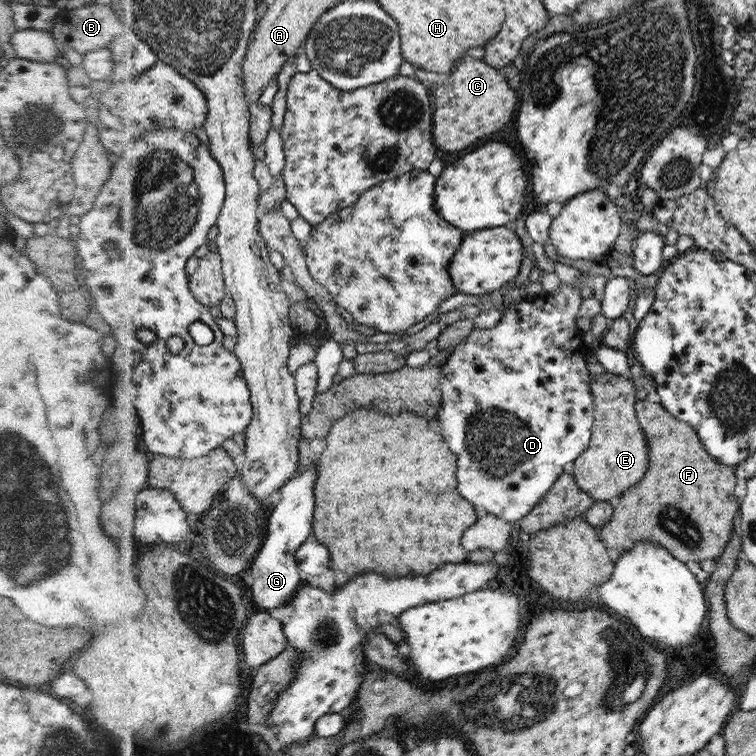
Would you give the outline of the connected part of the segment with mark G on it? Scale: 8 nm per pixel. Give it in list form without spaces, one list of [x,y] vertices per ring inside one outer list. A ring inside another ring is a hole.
[[[318,463],[311,464],[302,474],[292,478],[280,492],[274,509],[268,512],[266,538],[260,549],[256,562],[247,572],[252,586],[250,602],[257,609],[272,610],[282,608],[292,602],[294,596],[304,586],[302,570],[298,566],[297,552],[314,532],[314,514],[316,514],[316,480],[318,480]]]

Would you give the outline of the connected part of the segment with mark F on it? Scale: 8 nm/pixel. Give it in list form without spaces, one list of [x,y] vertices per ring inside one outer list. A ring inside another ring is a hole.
[[[638,399],[637,403],[642,428],[646,428],[650,470],[645,472],[646,480],[638,488],[629,488],[620,496],[612,518],[598,528],[601,540],[617,556],[625,554],[637,542],[651,540],[686,563],[700,564],[718,558],[730,540],[732,520],[738,512],[738,500],[734,496],[735,467],[716,462],[702,446],[698,433],[687,422],[666,412],[659,402]],[[704,490],[708,490],[708,500],[702,494]],[[698,526],[704,536],[698,536]]]

